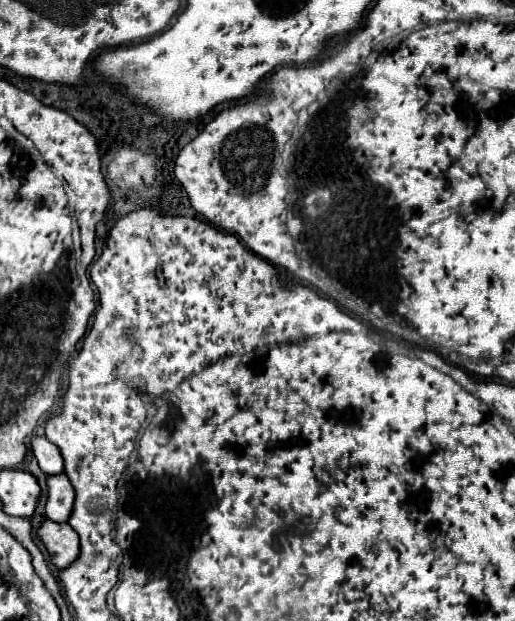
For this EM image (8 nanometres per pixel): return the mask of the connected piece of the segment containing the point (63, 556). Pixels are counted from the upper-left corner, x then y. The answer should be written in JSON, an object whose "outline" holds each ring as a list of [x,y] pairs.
{"outline":[[[46,518],[38,528],[38,538],[46,546],[50,562],[56,568],[66,568],[68,564],[72,564],[76,560],[78,538],[66,522],[58,524],[58,522],[52,522]]]}

